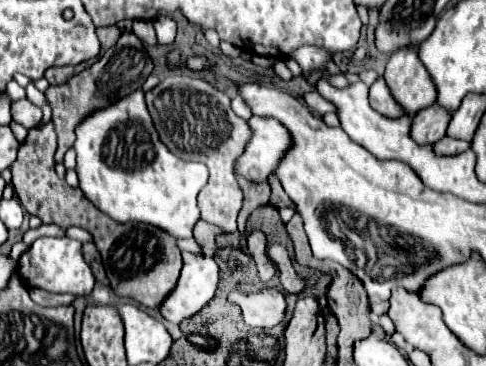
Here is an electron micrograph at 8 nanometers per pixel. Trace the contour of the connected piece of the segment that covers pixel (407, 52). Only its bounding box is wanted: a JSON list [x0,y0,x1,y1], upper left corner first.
[385,47,435,115]

